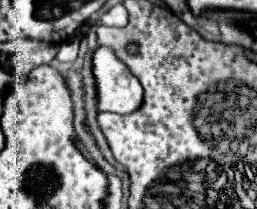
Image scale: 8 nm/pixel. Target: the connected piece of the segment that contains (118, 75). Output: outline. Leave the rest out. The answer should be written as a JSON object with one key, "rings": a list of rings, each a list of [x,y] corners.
{"rings":[[[108,47],[93,53],[92,73],[97,83],[97,111],[133,113],[143,103],[143,87]]]}

